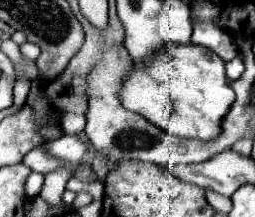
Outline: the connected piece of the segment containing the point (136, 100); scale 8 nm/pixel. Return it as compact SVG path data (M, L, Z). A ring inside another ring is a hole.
M199 45L163 47L147 61L133 67L121 89L121 103L143 115L173 137L213 141L221 135L221 123L235 101L235 91L225 75L225 63L213 51Z

